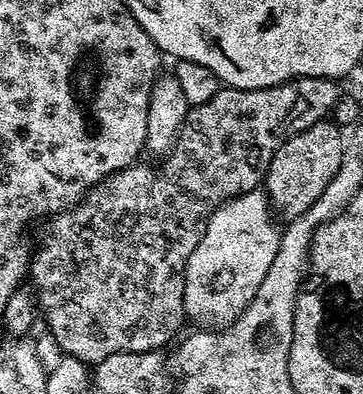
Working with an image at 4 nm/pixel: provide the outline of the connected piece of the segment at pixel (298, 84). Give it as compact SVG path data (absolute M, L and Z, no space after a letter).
M293 78L291 82L284 82L281 86L269 86L259 90L220 88L216 92L216 96L212 96L212 100L208 100L208 104L195 106L186 114L186 123L182 125L182 130L178 133L178 142L174 145L173 150L165 155L163 162L166 163L159 168L158 174L152 167L142 166L143 164L135 164L123 170L117 170L115 174L102 179L97 186L93 187L78 205L53 215L45 223L47 226L46 231L42 234L42 239L36 242L36 249L30 260L28 278L29 281L34 281L32 290L36 295L37 309L40 311L41 317L42 314L46 317L46 326L50 329L55 344L62 349L61 353L68 357L75 357L76 360L85 364L96 364L100 360L108 360L108 356L116 356L120 352L161 351L162 346L168 345L167 347L169 347L179 337L178 329L181 328L182 322L187 321L186 305L184 304L186 265L192 252L196 252L196 244L200 244L200 240L204 236L208 220L225 202L237 198L239 194L257 190L263 185L268 168L274 159L274 153L286 141L292 136L312 128L312 124L333 115L334 105L344 96L344 90L338 86L341 85L332 78Z

